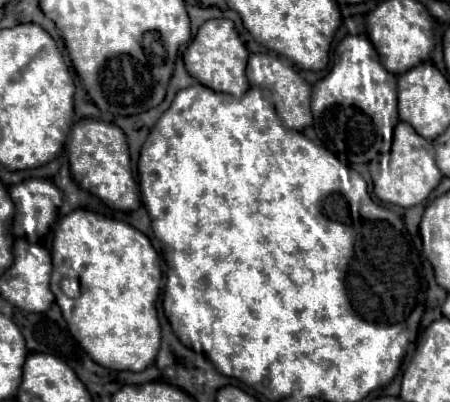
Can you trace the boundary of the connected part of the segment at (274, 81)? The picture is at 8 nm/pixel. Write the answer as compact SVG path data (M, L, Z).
M251 54L249 62L247 62L247 78L249 78L251 86L265 88L271 94L275 110L277 110L281 122L285 124L285 128L303 132L305 128L309 128L313 124L313 116L311 116L311 108L309 108L311 86L293 70L293 66L285 58L279 58L273 54Z

